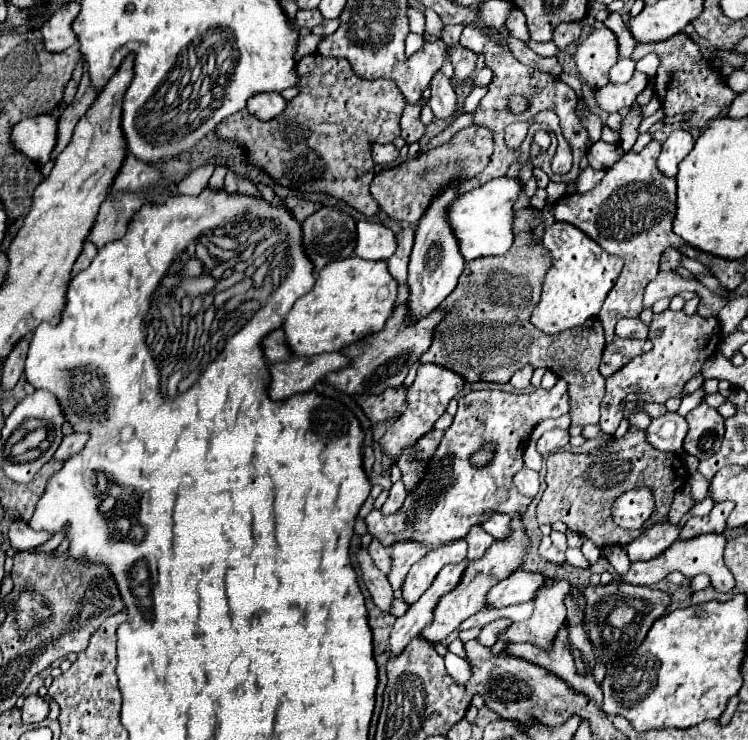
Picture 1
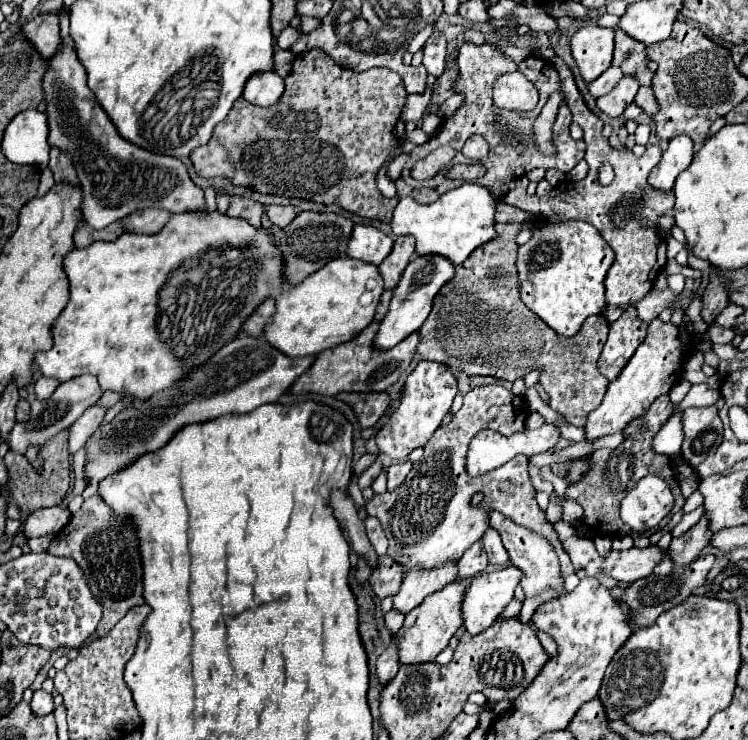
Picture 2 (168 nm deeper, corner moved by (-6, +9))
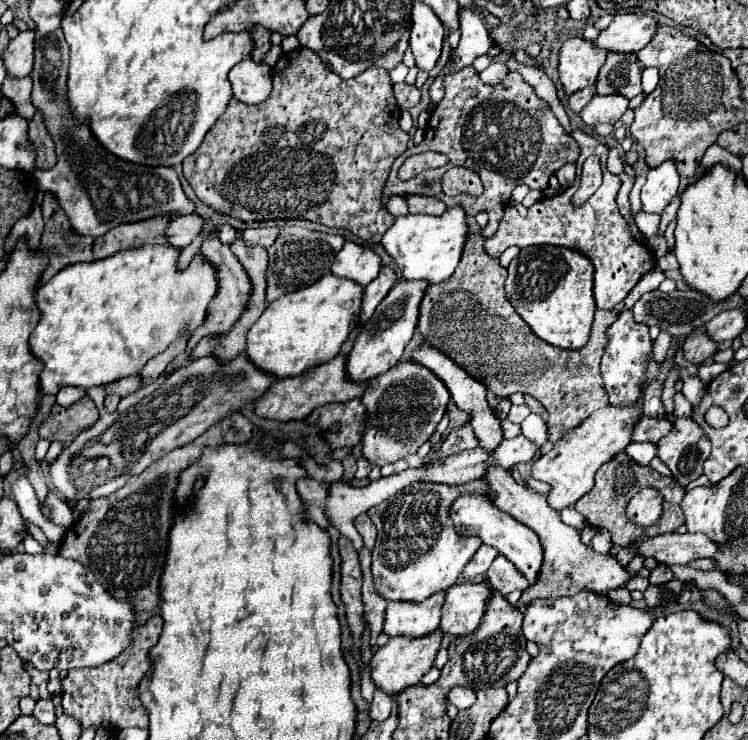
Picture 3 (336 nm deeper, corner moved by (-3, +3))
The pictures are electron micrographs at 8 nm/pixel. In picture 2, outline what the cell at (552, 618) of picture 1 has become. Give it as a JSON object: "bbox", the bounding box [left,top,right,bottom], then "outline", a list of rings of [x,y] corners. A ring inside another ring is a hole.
{"bbox":[491,512,565,598],"outline":[[[493,512],[491,516],[491,528],[495,528],[501,534],[501,540],[505,544],[505,550],[511,556],[511,562],[525,572],[525,578],[521,580],[521,588],[525,592],[525,598],[535,598],[543,594],[545,590],[555,590],[561,596],[565,594],[563,590],[563,576],[561,576],[561,566],[557,560],[557,554],[553,548],[549,548],[549,542],[545,538],[539,538],[539,534],[529,532],[525,526],[515,524],[511,518],[503,516],[501,512]]]}

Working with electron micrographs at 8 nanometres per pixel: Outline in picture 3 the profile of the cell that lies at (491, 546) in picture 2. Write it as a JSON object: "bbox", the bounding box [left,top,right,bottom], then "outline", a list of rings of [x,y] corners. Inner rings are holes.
{"bbox":[486,556,530,596],"outline":[[[498,556],[494,560],[494,564],[488,568],[486,576],[488,576],[492,588],[498,590],[502,596],[508,596],[514,590],[524,592],[530,586],[528,580],[522,576],[522,572],[518,572],[518,568],[514,568],[514,564],[510,564],[504,556]]]}

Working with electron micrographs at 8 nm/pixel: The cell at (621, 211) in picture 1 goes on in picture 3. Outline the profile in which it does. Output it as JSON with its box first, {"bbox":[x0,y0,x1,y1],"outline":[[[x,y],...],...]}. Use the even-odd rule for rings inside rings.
{"bbox":[484,130,656,310],"outline":[[[574,130],[572,138],[582,148],[580,158],[576,160],[576,182],[570,188],[562,190],[560,194],[556,194],[552,198],[538,200],[534,206],[528,208],[526,216],[522,216],[514,206],[508,206],[496,236],[486,240],[484,248],[492,258],[500,258],[500,254],[508,246],[526,248],[526,246],[534,246],[534,244],[552,244],[552,246],[572,248],[572,250],[588,256],[592,266],[594,266],[594,300],[596,300],[596,306],[600,310],[612,310],[618,302],[622,302],[628,296],[628,292],[636,286],[636,282],[648,270],[654,268],[656,262],[654,262],[652,252],[646,246],[640,246],[640,242],[632,238],[632,234],[628,232],[628,224],[624,222],[622,214],[618,212],[616,194],[618,194],[618,188],[620,188],[620,178],[616,174],[608,172],[608,168],[606,168],[608,148],[604,144],[600,144],[594,136],[584,134],[582,130]],[[590,154],[600,156],[604,180],[602,180],[602,186],[590,196],[590,200],[582,208],[574,208],[570,198],[580,184],[580,170],[582,170],[584,160]]]}

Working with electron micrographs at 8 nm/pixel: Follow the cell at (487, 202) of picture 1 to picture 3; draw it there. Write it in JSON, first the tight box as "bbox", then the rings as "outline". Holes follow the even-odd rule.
{"bbox":[380,206,466,284],"outline":[[[454,206],[448,208],[442,216],[398,216],[380,242],[384,250],[396,260],[404,280],[424,280],[428,284],[440,284],[448,280],[458,266],[462,244],[466,242],[466,232],[466,214],[460,206]]]}

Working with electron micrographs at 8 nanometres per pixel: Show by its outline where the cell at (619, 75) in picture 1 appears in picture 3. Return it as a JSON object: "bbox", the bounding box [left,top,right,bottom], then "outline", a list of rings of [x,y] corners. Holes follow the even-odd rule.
{"bbox":[568,88,594,112],"outline":[[[584,88],[584,90],[578,90],[578,92],[570,94],[570,98],[568,98],[570,108],[572,108],[574,112],[580,112],[580,110],[586,106],[586,100],[590,100],[592,94],[594,94],[592,88]]]}

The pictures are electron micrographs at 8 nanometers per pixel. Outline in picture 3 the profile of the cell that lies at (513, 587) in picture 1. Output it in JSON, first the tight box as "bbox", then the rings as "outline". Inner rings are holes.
{"bbox":[440,582,490,636],"outline":[[[486,582],[480,584],[454,584],[446,590],[446,598],[442,604],[440,628],[444,634],[466,636],[474,632],[480,618],[484,616],[486,596],[490,596],[490,586]]]}

